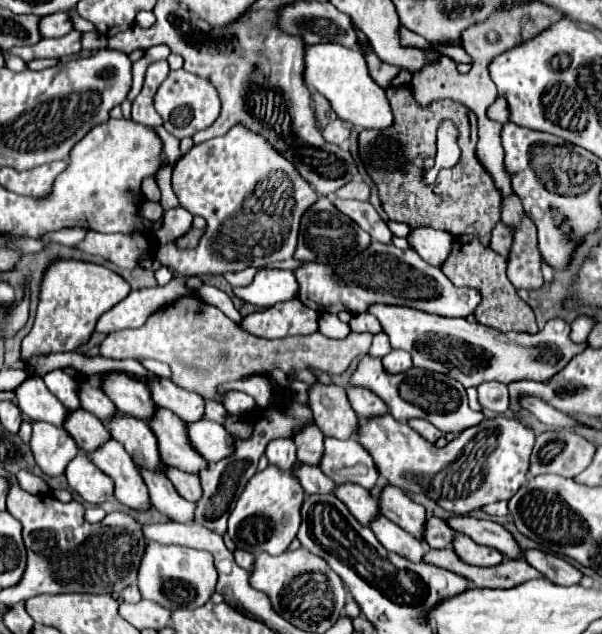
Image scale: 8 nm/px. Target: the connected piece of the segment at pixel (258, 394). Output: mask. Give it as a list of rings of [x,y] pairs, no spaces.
[[[254,374],[239,381],[228,382],[219,386],[218,391],[238,390],[253,397],[258,408],[266,408],[273,395],[273,386],[269,379]]]

